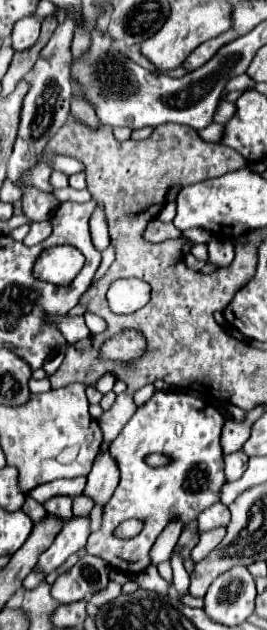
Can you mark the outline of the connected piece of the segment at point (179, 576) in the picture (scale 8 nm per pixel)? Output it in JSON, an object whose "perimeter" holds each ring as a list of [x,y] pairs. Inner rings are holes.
{"perimeter":[[[178,552],[172,554],[172,570],[174,570],[174,580],[172,580],[172,584],[174,584],[176,592],[178,592],[178,598],[182,598],[182,596],[188,592],[188,582],[190,582],[190,578],[188,578],[188,572],[184,570],[184,564],[182,564],[182,558],[180,558]]]}

